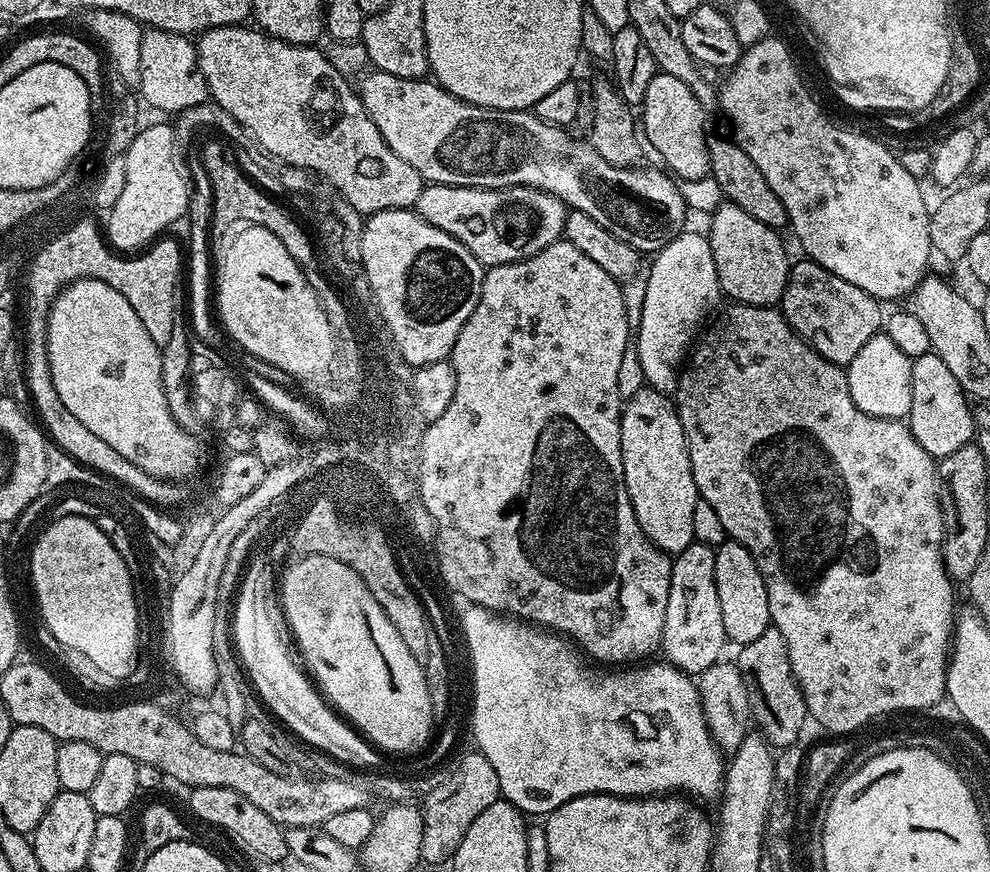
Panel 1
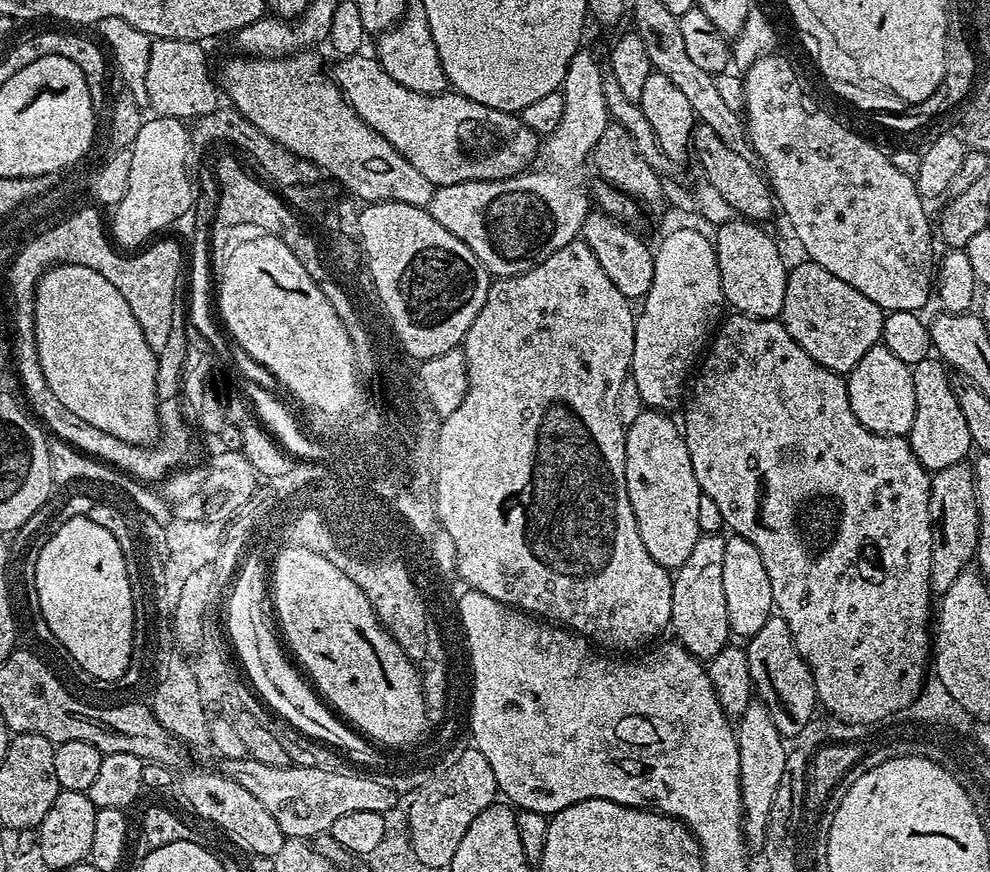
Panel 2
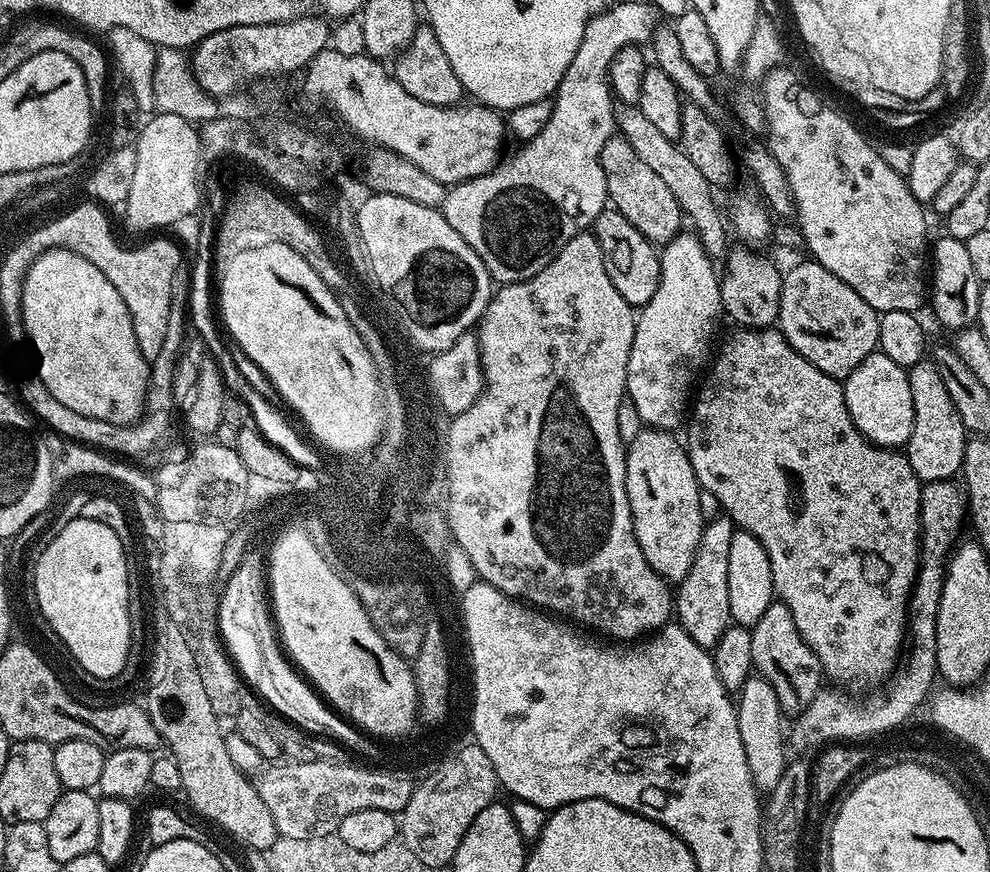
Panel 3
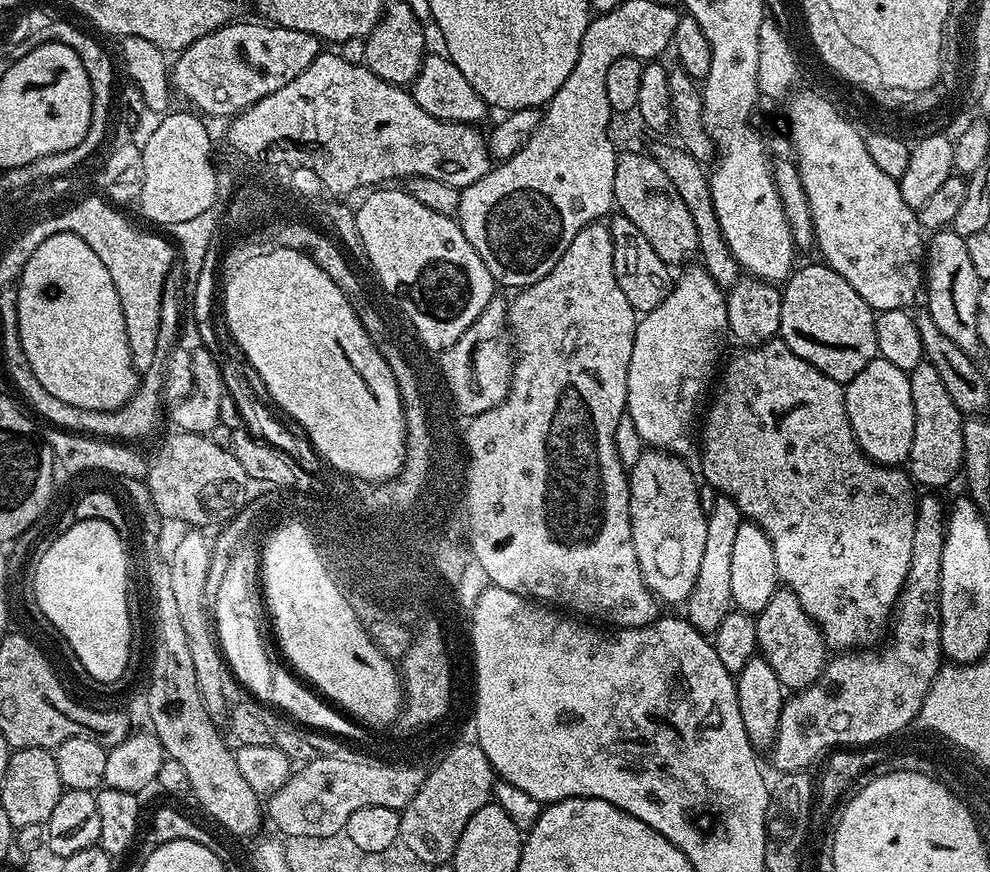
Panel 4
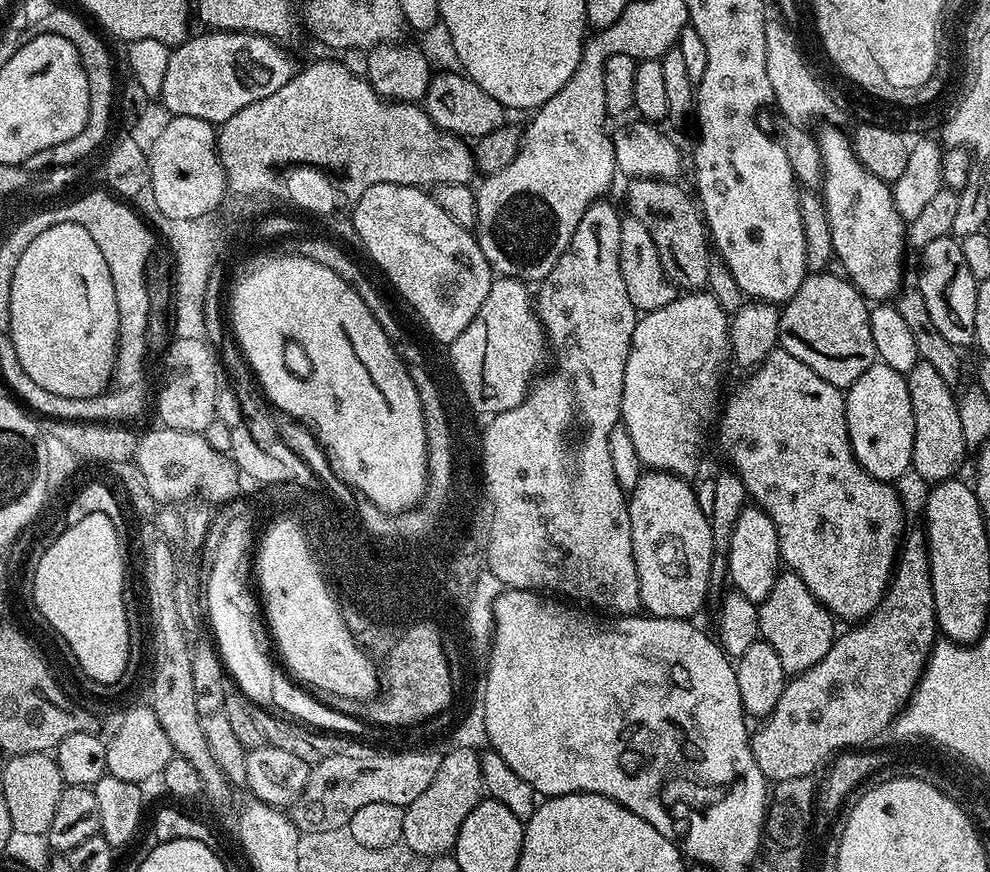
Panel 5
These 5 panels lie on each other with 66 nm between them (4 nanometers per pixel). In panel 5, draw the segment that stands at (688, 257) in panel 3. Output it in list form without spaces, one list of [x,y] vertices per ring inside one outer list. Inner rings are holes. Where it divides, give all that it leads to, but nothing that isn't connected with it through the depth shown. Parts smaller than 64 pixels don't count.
[[[708,290],[681,295],[670,302],[670,306],[645,312],[637,319],[630,354],[626,358],[620,418],[645,469],[673,472],[685,478],[692,478],[695,474],[696,463],[700,460],[700,443],[704,440],[704,427],[711,420],[713,423],[721,399],[720,375],[724,372],[724,363],[730,360],[729,327],[730,316],[720,308]]]

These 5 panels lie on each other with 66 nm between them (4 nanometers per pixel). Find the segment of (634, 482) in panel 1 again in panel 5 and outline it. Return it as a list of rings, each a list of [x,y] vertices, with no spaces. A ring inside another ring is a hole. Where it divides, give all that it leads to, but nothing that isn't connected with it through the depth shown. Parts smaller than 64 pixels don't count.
[[[648,470],[630,489],[630,495],[627,497],[632,549],[640,583],[640,603],[643,611],[649,616],[675,620],[695,617],[695,612],[704,604],[708,582],[714,574],[712,524],[708,520],[705,505],[700,505],[695,490],[688,484],[691,483],[685,477],[676,476],[673,472]]]

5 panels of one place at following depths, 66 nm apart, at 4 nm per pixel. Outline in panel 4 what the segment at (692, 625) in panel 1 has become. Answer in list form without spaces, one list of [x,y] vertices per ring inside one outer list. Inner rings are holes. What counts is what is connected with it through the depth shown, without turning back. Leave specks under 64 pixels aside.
[[[717,495],[717,500],[710,504],[706,515],[706,547],[702,553],[702,562],[698,569],[698,579],[694,590],[690,590],[686,601],[686,618],[699,632],[713,634],[722,625],[722,620],[734,610],[730,594],[730,562],[734,541],[738,535],[738,526],[742,517],[736,503],[728,496]]]

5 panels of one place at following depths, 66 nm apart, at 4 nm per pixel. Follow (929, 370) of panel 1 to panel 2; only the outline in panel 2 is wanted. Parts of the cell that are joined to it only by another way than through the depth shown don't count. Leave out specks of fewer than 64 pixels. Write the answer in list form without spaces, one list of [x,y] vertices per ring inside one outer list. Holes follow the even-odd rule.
[[[939,359],[923,360],[911,365],[911,369],[914,378],[914,426],[906,439],[918,462],[922,462],[929,474],[946,470],[946,466],[961,463],[965,459],[964,455],[973,451],[966,417],[958,406],[958,398],[954,398],[954,390],[948,381],[949,369]]]

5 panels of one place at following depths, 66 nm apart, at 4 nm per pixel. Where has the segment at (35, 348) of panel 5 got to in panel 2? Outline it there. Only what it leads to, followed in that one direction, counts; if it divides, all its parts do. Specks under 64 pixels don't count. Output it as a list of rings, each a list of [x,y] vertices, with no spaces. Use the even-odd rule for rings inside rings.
[[[57,264],[48,269],[36,288],[32,310],[36,341],[44,347],[48,381],[64,392],[67,408],[80,408],[88,418],[114,420],[123,439],[140,440],[148,436],[156,413],[156,357],[150,350],[138,318],[126,306],[126,298],[118,294],[114,282],[102,278],[94,270],[77,264]]]

